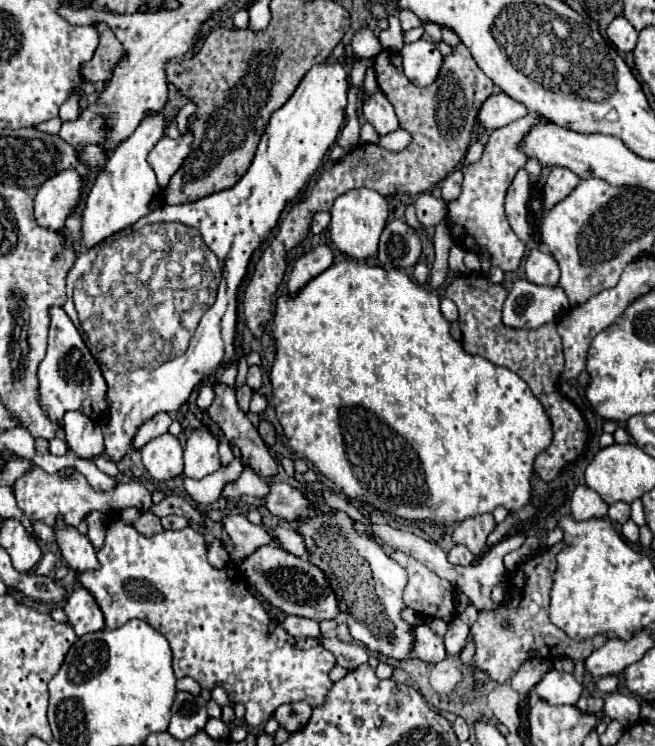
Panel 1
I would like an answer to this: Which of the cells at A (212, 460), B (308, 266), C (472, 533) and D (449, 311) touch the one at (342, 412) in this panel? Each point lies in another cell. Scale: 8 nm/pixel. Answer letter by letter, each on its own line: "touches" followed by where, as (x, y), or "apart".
A: apart
B: touches (310, 279)
C: touches (475, 515)
D: touches (442, 313)

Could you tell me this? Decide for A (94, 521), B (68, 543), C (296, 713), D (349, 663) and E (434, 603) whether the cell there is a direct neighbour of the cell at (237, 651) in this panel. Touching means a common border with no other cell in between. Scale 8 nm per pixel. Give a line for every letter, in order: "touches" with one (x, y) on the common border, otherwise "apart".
A: touches (105, 533)
B: touches (92, 569)
C: touches (293, 702)
D: touches (329, 651)
E: apart

